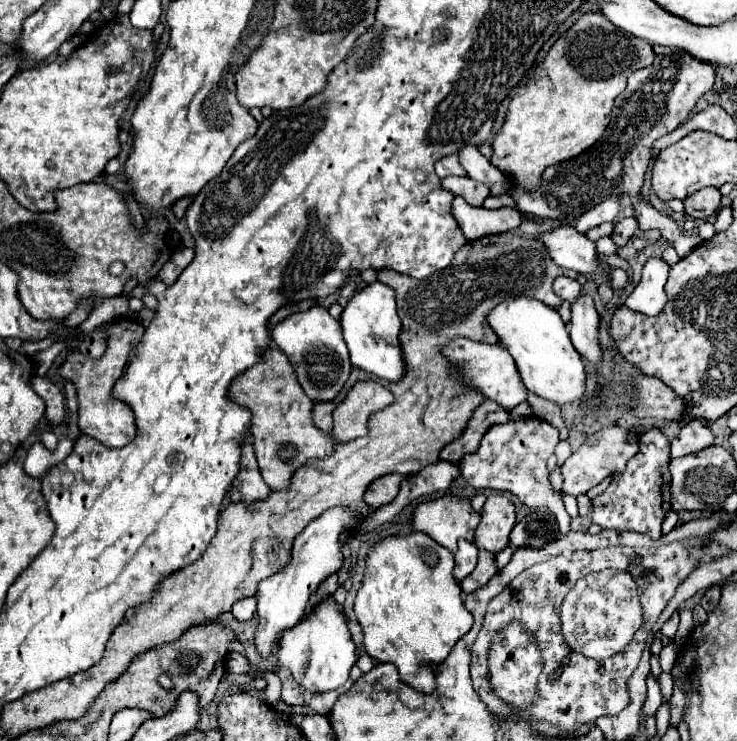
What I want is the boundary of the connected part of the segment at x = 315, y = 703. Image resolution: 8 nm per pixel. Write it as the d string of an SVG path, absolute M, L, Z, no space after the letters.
M347 680L345 685L343 685L343 687L339 687L339 689L314 694L309 704L309 713L316 713L320 715L329 714L339 695L347 692L353 686L353 683L355 682Z

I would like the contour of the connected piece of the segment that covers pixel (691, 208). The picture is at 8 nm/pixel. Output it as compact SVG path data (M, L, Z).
M711 187L711 189L701 189L693 195L689 195L685 201L685 213L691 217L699 217L699 219L707 219L711 215L715 215L721 207L721 193L719 189Z

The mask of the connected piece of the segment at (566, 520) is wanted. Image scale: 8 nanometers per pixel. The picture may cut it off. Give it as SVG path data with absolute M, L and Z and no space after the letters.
M535 415L517 421L511 419L507 423L495 423L483 435L479 449L459 461L461 477L475 489L511 491L521 499L523 505L531 509L551 509L560 534L567 535L571 531L571 515L565 511L563 491L553 489L547 471L547 459L555 453L557 443L559 431Z

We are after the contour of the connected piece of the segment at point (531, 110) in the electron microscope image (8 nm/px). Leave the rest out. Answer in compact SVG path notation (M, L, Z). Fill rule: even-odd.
M601 11L585 13L557 39L535 75L511 99L507 119L491 143L491 163L511 175L515 185L535 189L545 167L583 153L603 137L613 101L625 91L629 75L653 61L649 43L619 31Z

